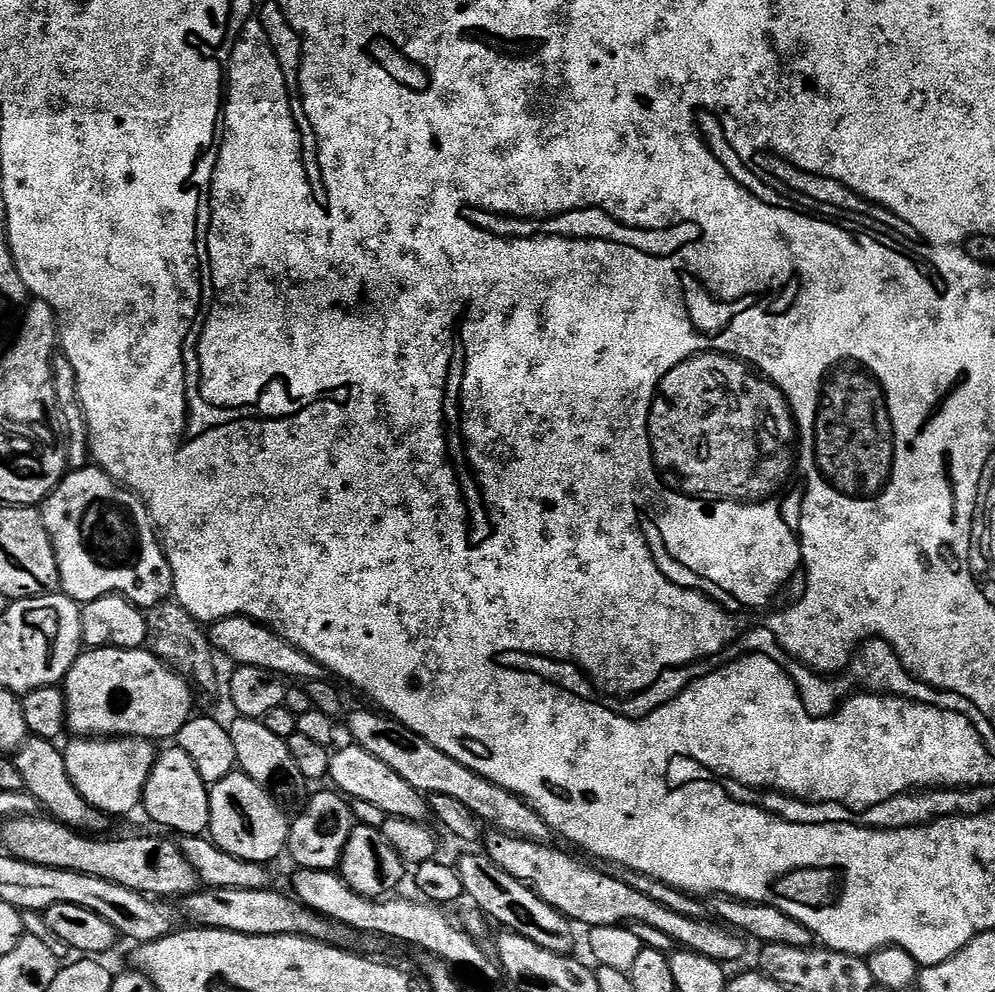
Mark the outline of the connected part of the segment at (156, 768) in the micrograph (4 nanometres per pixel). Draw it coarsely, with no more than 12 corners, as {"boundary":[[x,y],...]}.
{"boundary":[[168,746],[142,812],[180,836],[208,832],[210,788],[190,754]]}

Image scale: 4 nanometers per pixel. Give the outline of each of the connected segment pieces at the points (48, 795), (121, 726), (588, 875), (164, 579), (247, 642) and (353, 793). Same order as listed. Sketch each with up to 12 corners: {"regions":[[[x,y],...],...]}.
{"regions":[[[32,736],[15,753],[24,791],[51,819],[104,834],[100,812],[60,766],[64,753]],[[81,651],[62,687],[80,738],[171,741],[193,685],[153,652]],[[495,830],[489,859],[577,925],[645,924],[725,966],[743,935]],[[99,466],[39,509],[83,606],[173,595],[148,508]],[[248,616],[215,621],[210,639],[233,665],[296,682],[324,667]],[[355,746],[331,753],[331,783],[390,818],[427,821],[430,804]]]}

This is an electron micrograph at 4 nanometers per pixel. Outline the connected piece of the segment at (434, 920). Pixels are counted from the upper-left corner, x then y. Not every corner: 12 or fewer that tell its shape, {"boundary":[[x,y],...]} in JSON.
{"boundary":[[293,871],[295,899],[357,934],[488,972],[481,941],[423,899],[363,896],[339,871]]}

